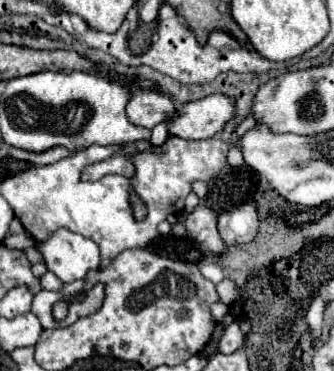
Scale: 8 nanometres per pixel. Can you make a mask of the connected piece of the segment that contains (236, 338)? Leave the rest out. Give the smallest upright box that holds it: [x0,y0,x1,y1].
[219,330,243,354]

